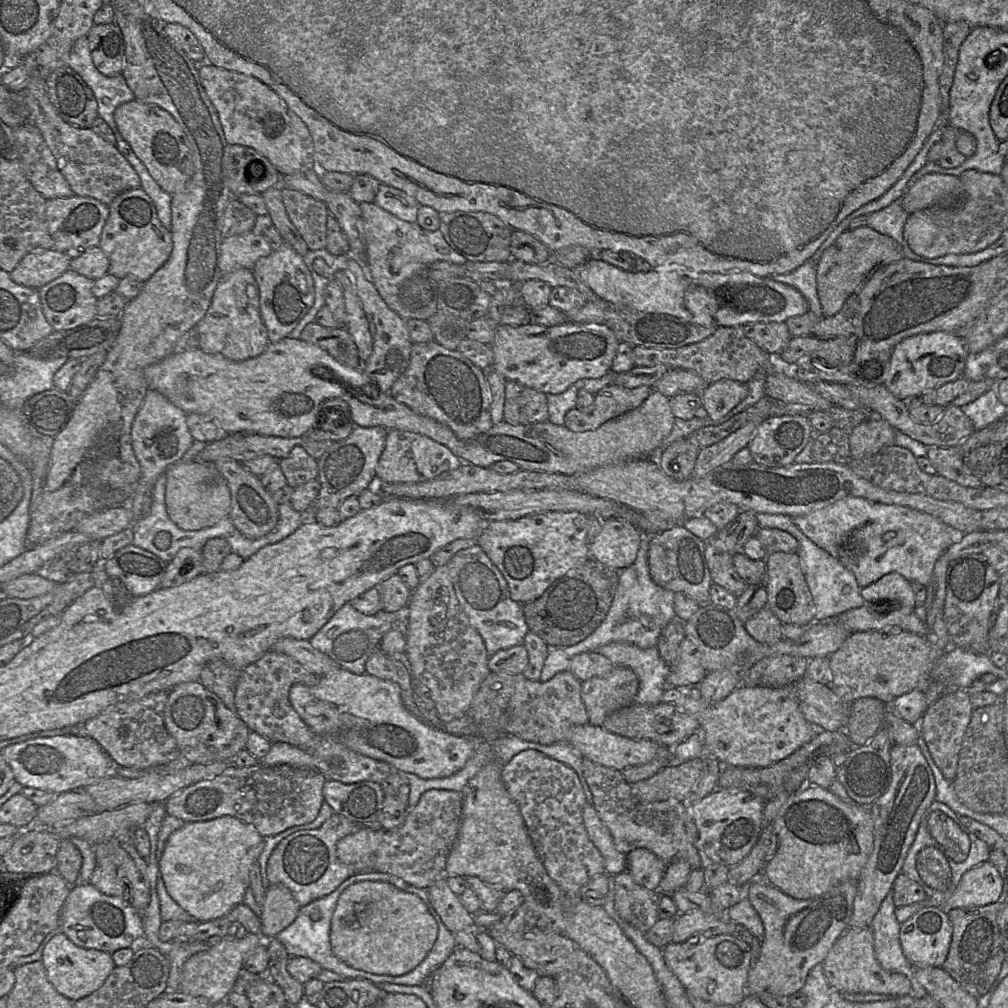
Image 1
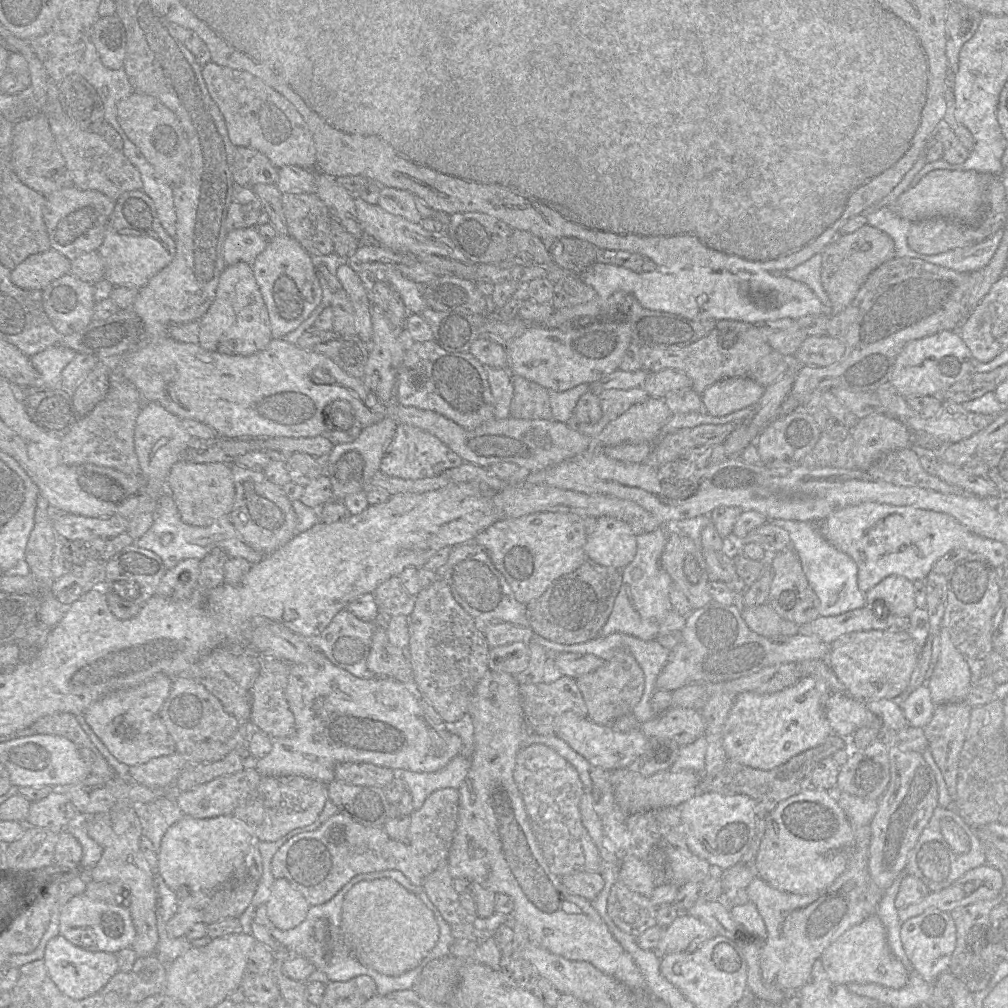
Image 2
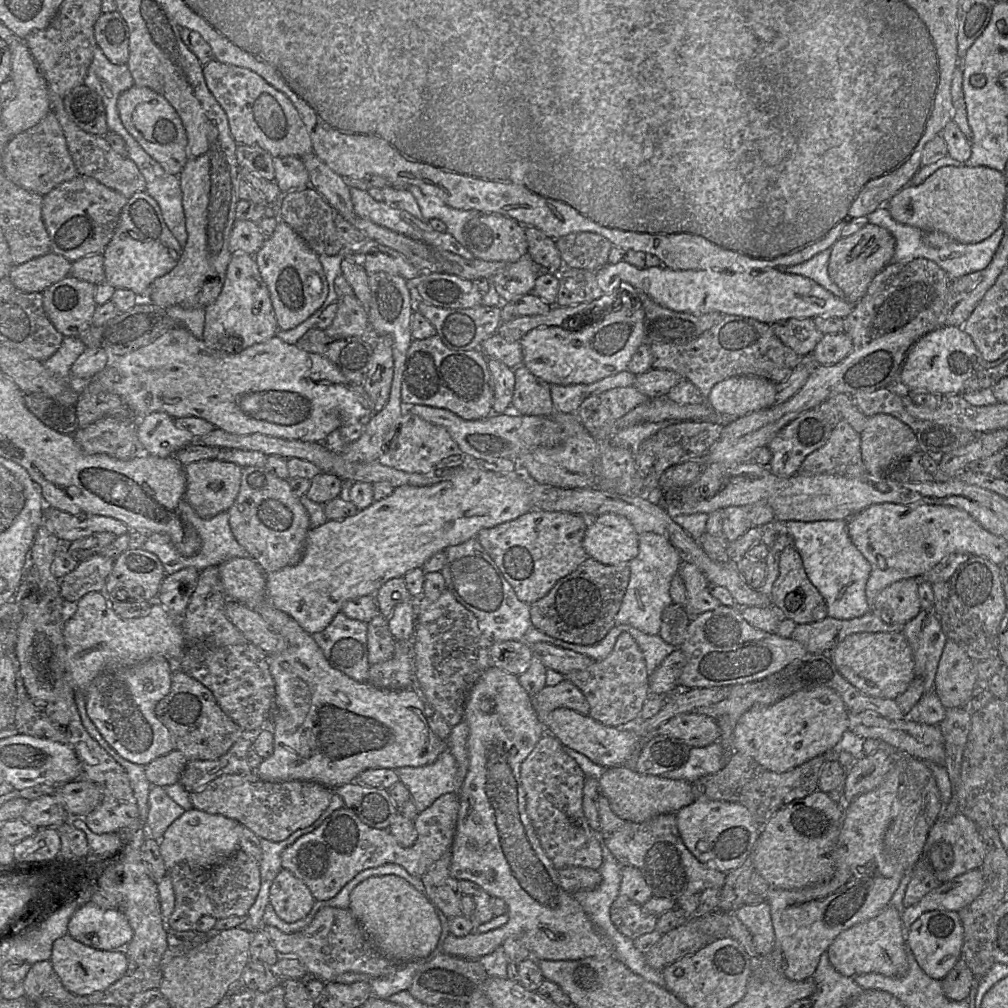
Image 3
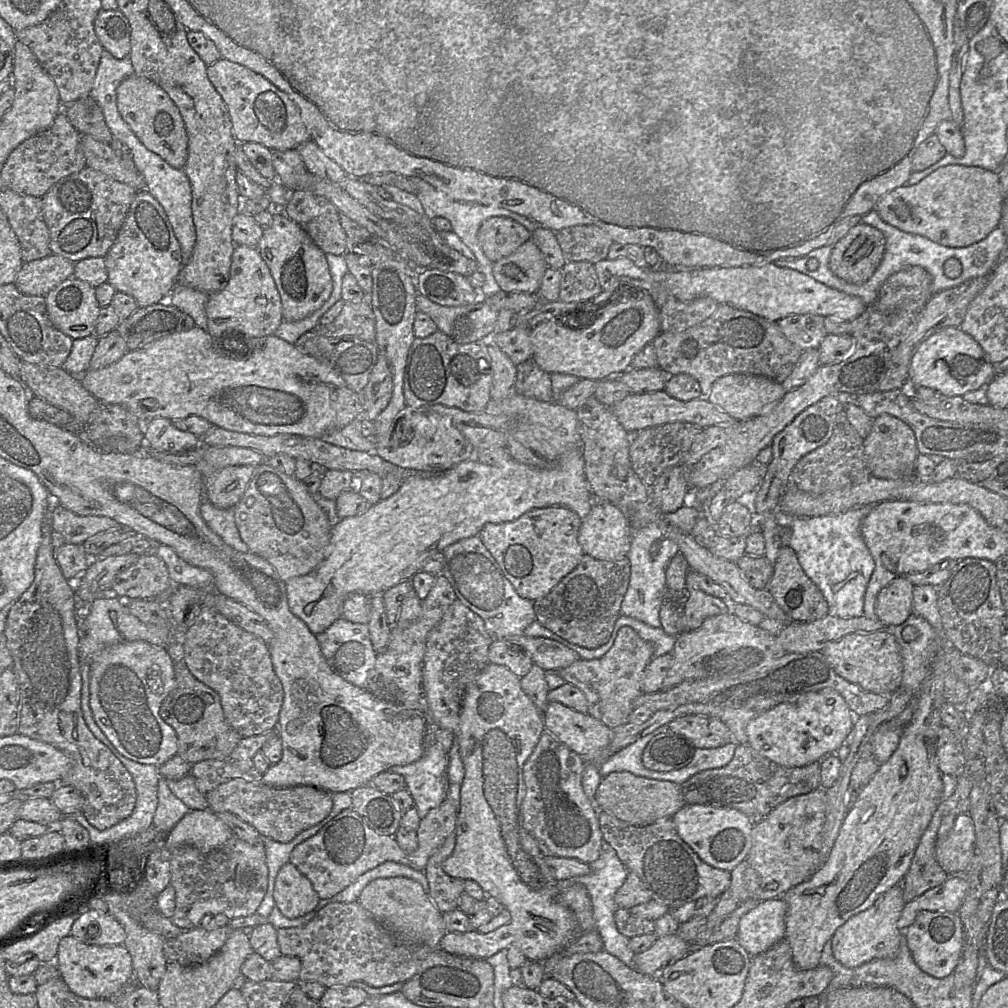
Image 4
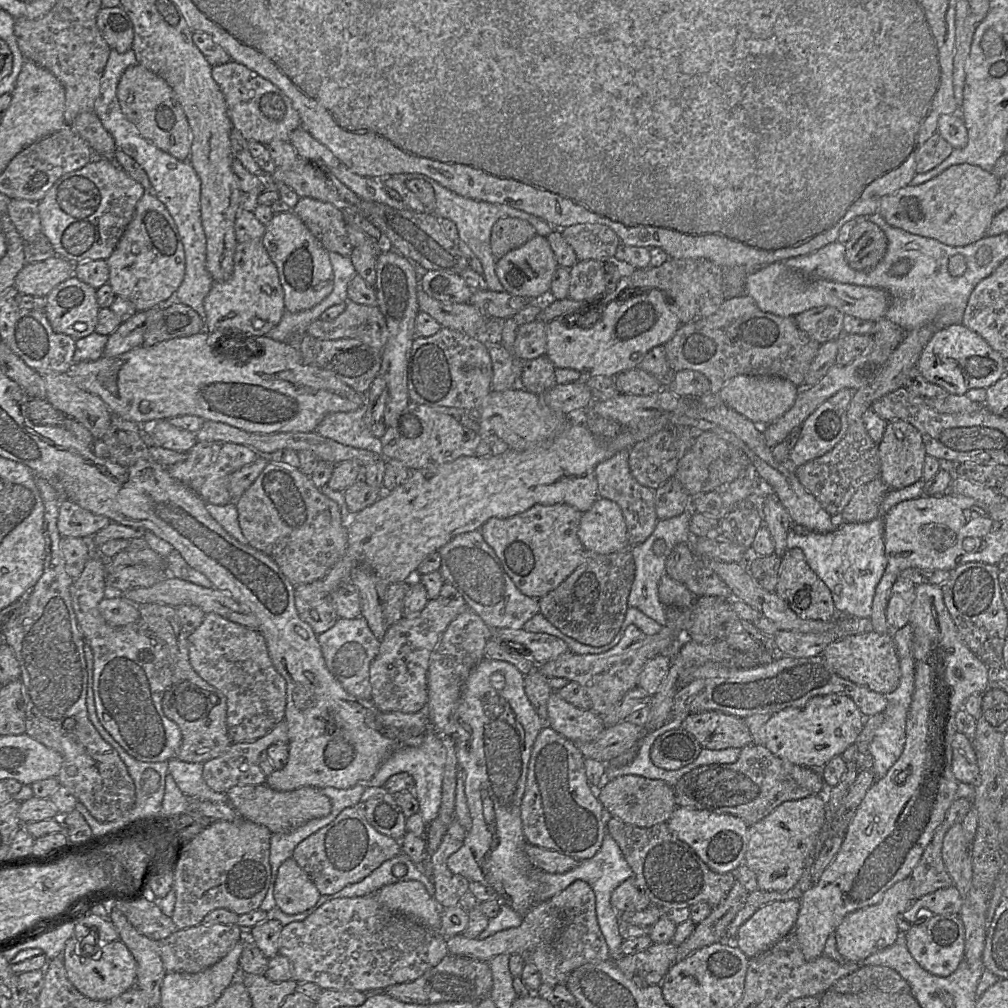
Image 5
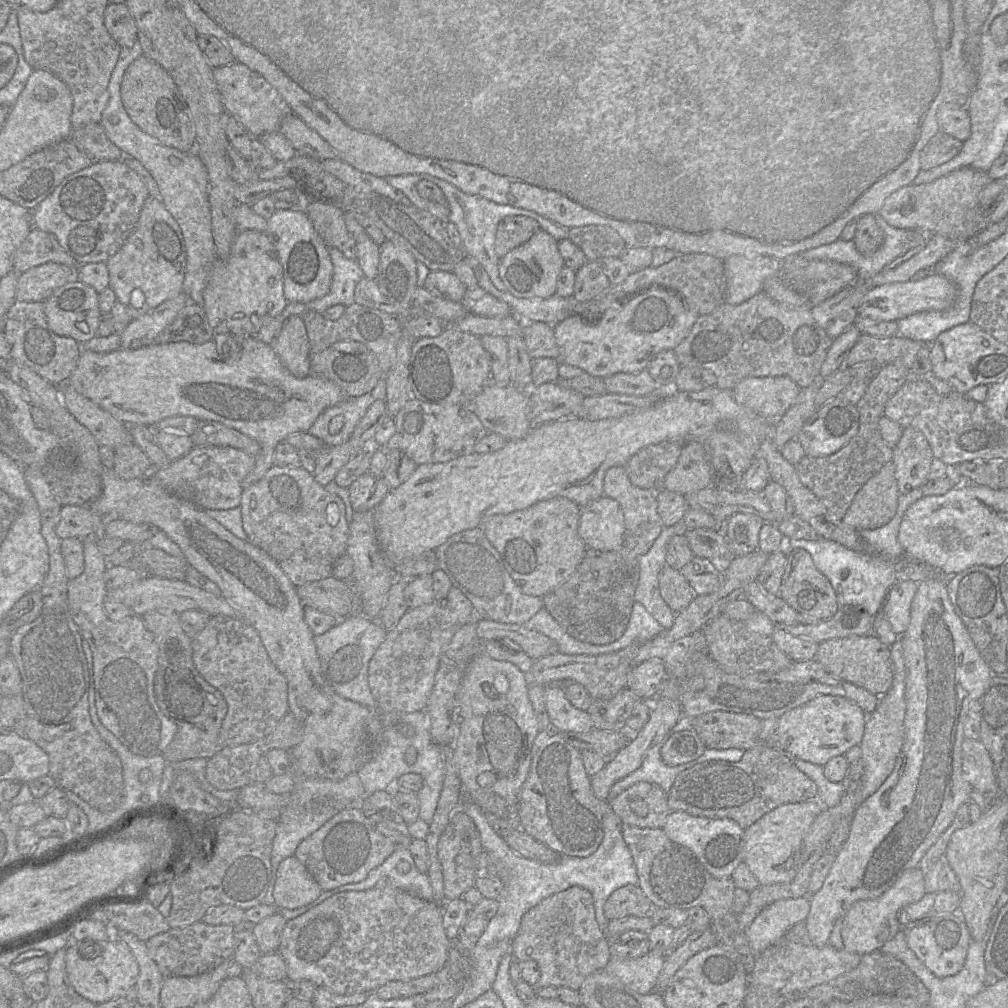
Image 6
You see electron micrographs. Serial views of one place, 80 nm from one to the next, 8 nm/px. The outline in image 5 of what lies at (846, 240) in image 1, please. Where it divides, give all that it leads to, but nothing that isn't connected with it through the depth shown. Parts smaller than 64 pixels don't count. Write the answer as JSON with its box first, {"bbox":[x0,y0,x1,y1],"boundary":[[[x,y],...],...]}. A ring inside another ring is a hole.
{"bbox":[845,219,887,271],"boundary":[[[869,219],[859,223],[845,243],[845,259],[856,271],[875,267],[885,255],[887,238]]]}

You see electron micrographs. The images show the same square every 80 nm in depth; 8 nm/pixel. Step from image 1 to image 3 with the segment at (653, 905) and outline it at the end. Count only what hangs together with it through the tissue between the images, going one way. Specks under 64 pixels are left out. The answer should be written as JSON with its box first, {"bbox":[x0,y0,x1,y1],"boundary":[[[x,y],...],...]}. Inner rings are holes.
{"bbox":[610,895,658,939],"boundary":[[[620,895],[611,905],[610,917],[617,930],[631,939],[654,931],[658,919],[646,913],[641,905]]]}

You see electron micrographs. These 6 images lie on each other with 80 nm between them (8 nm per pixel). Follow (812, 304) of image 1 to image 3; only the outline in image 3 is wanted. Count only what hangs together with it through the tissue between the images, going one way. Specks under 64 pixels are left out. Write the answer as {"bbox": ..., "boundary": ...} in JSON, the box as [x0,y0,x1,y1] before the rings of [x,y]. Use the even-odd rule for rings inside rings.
{"bbox":[775,249,845,299],"boundary":[[[828,249],[816,254],[810,260],[804,263],[775,268],[777,268],[777,270],[782,273],[807,277],[821,285],[824,289],[839,299],[845,299],[843,291],[831,280],[828,275],[827,266],[829,257],[830,250]]]}

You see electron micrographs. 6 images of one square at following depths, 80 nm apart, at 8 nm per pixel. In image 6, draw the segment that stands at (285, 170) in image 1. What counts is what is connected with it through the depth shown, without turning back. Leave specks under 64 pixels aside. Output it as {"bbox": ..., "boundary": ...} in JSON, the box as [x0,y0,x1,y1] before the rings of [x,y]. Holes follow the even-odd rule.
{"bbox":[213,61,294,138],"boundary":[[[234,61],[225,66],[213,68],[213,77],[228,115],[233,117],[254,138],[278,132],[283,118],[294,114],[272,85],[260,74],[240,62]]]}

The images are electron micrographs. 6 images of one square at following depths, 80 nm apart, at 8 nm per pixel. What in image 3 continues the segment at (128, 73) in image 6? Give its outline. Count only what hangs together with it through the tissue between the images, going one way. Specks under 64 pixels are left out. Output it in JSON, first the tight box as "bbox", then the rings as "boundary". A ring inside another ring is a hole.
{"bbox":[116,85,187,175],"boundary":[[[133,85],[119,95],[116,108],[124,128],[142,149],[157,161],[165,172],[179,175],[187,161],[187,136],[179,115],[170,103],[149,88]]]}

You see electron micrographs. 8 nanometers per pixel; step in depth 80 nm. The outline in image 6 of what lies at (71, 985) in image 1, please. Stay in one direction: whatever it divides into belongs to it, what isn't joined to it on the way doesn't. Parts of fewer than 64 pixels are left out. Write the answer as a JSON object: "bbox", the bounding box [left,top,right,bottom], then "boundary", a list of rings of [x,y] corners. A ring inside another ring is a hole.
{"bbox":[65,935,139,1005],"boundary":[[[113,935],[103,944],[100,955],[93,959],[83,958],[79,952],[79,942],[71,941],[66,947],[65,962],[72,987],[79,995],[96,1005],[126,996],[135,988],[139,975],[139,966],[130,948]]]}

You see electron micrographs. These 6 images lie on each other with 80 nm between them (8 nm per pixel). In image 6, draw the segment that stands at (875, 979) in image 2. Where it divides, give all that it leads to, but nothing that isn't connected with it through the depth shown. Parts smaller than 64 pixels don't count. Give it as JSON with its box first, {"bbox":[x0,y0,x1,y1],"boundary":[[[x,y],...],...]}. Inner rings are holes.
{"bbox":[842,866,926,956],"boundary":[[[917,866],[905,871],[895,883],[875,899],[855,902],[842,918],[843,949],[860,956],[880,950],[899,932],[898,914],[906,905],[918,902],[926,894],[924,877]]]}

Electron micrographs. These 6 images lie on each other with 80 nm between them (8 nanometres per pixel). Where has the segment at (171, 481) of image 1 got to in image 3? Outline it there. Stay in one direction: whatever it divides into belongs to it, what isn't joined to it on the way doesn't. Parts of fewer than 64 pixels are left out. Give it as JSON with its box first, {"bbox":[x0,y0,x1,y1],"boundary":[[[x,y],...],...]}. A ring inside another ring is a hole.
{"bbox":[183,460,242,520],"boundary":[[[205,460],[184,466],[186,489],[183,500],[196,514],[209,520],[219,513],[226,512],[233,505],[240,490],[242,468],[234,463],[219,460]]]}

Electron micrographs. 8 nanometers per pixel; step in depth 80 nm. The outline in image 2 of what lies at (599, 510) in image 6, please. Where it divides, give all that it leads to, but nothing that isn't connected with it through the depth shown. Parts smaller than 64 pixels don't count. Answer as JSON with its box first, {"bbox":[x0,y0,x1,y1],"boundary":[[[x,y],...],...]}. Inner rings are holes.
{"bbox":[586,517,636,568],"boundary":[[[600,517],[594,532],[587,537],[586,559],[606,567],[624,568],[636,555],[636,537],[626,522]]]}

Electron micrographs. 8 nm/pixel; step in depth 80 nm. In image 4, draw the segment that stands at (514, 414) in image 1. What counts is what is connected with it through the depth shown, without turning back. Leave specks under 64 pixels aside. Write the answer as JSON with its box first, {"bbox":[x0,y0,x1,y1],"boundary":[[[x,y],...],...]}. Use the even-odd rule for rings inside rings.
{"bbox":[514,359,553,402],"boundary":[[[529,359],[517,365],[514,392],[543,402],[553,401],[551,375]]]}

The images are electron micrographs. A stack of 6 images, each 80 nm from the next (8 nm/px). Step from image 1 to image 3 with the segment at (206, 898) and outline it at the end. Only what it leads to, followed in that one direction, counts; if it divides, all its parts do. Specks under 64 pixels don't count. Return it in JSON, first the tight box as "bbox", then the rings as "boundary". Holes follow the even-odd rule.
{"bbox":[159,808,242,871],"boundary":[[[191,808],[185,810],[167,827],[159,840],[159,851],[167,871],[178,862],[213,865],[238,850],[241,830],[242,825],[231,818]]]}

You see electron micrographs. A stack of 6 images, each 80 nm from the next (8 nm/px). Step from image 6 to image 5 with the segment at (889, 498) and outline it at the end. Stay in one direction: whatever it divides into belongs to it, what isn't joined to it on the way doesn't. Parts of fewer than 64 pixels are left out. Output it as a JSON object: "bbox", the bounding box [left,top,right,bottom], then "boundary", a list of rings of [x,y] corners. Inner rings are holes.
{"bbox":[840,477,889,523],"boundary":[[[880,477],[861,486],[840,514],[840,523],[865,523],[881,517],[880,505],[889,490]]]}

